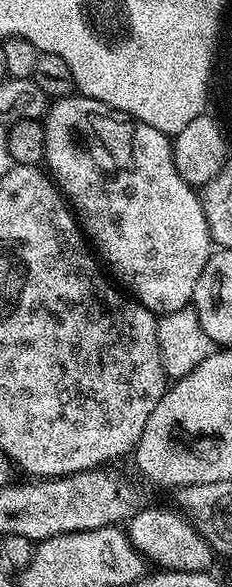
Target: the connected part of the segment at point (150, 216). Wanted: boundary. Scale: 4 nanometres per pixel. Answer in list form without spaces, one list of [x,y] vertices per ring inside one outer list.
[[[80,95],[56,98],[43,124],[44,164],[65,200],[79,214],[92,248],[106,266],[113,268],[112,276],[155,315],[186,308],[192,302],[195,283],[209,258],[211,242],[198,190],[175,171],[170,134],[155,131],[147,123],[134,121],[126,113]]]

